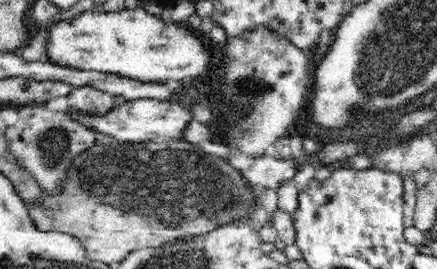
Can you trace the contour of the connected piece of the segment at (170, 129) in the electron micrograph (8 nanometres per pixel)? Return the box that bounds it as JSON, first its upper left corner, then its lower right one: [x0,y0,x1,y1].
[68,98,192,143]

